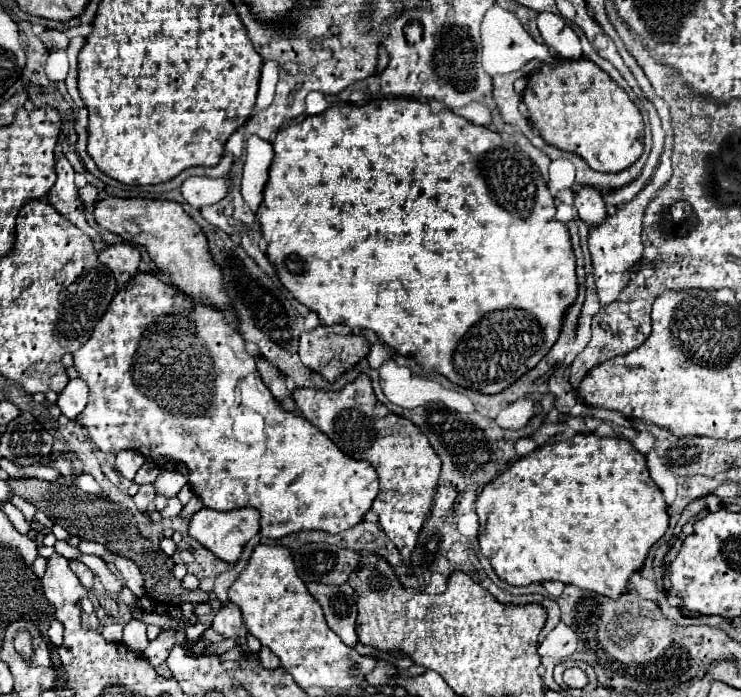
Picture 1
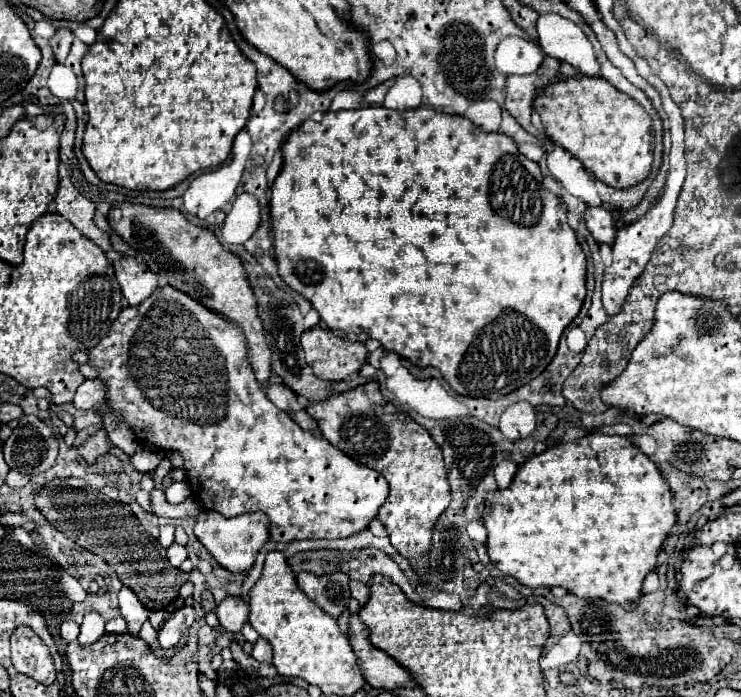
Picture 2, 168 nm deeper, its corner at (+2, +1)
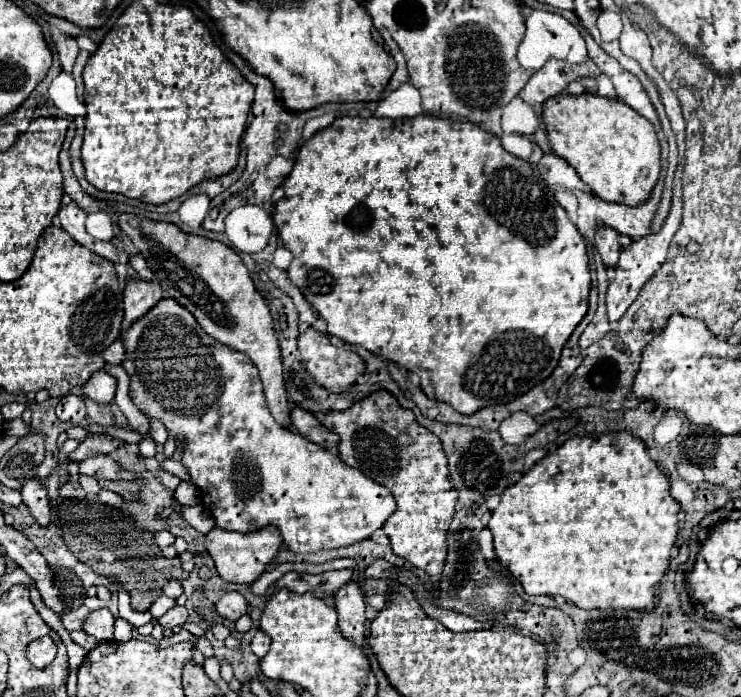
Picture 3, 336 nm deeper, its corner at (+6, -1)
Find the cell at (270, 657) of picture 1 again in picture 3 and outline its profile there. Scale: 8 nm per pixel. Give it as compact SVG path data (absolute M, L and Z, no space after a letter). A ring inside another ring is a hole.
M258 630L250 646L252 646L252 652L254 652L258 658L264 658L266 652L268 652L268 648L270 648L270 636L268 636L266 632Z

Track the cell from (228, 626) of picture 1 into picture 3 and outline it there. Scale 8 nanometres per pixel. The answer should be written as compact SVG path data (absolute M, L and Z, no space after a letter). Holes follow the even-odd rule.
M226 592L216 602L216 610L218 610L220 616L224 616L228 620L236 620L236 618L240 618L240 616L244 616L248 612L248 602L238 592Z

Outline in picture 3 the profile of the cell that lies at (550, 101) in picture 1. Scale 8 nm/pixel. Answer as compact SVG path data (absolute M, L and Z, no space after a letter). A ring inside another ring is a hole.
M562 94L544 104L548 140L556 156L564 158L582 182L602 200L644 204L660 178L660 142L654 126L628 104L596 94Z

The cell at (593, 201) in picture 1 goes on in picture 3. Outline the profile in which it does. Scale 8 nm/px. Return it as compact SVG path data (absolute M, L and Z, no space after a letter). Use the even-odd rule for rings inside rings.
M598 228L596 230L596 248L608 268L616 268L618 256L620 256L620 242L618 232L612 232L612 228Z

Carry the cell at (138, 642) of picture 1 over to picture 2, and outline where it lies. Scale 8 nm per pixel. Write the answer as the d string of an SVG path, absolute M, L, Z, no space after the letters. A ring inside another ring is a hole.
M120 616L120 618L114 618L114 620L108 620L106 622L106 632L112 632L112 634L126 634L128 632L128 624L126 620Z

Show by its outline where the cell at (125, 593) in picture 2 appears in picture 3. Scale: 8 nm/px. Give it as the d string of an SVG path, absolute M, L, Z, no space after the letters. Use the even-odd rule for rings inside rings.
M118 618L116 620L116 642L128 642L130 638L132 638L132 624L128 624L126 620L122 620L122 618Z

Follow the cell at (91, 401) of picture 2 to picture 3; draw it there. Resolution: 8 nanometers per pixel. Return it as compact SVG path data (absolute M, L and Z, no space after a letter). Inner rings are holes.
M106 368L100 372L94 372L90 380L84 384L84 396L92 398L94 402L100 402L100 404L112 402L114 394L116 394L116 378L110 376Z

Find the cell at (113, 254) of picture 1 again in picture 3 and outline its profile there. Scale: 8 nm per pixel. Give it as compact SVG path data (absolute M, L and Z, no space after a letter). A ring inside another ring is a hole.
M130 280L124 288L124 318L132 324L146 316L164 298L162 288L156 282Z

